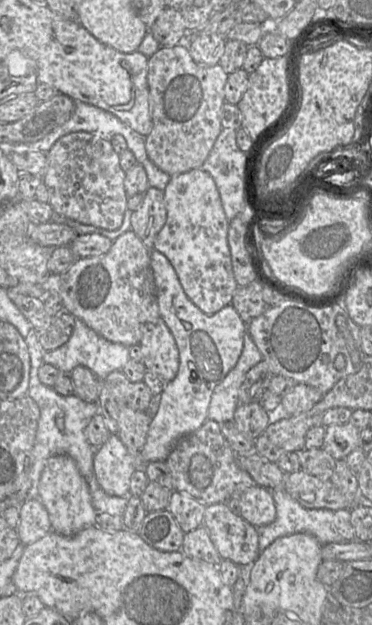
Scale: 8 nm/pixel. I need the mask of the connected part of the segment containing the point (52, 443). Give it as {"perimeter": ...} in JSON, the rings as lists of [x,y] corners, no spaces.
{"perimeter":[[[32,328],[25,337],[25,341],[29,349],[31,360],[29,388],[26,394],[35,400],[41,409],[33,450],[36,464],[32,473],[32,493],[34,493],[34,489],[37,485],[46,461],[52,456],[65,454],[76,462],[81,475],[88,485],[94,508],[101,512],[106,512],[114,516],[122,517],[127,506],[128,496],[111,496],[106,494],[100,487],[97,482],[93,466],[96,447],[90,444],[84,434],[84,430],[91,419],[99,412],[99,405],[97,404],[97,401],[88,403],[83,401],[75,394],[70,396],[62,396],[58,394],[52,387],[43,385],[39,380],[38,370],[44,363],[43,354],[45,351],[38,341],[37,331]]]}

